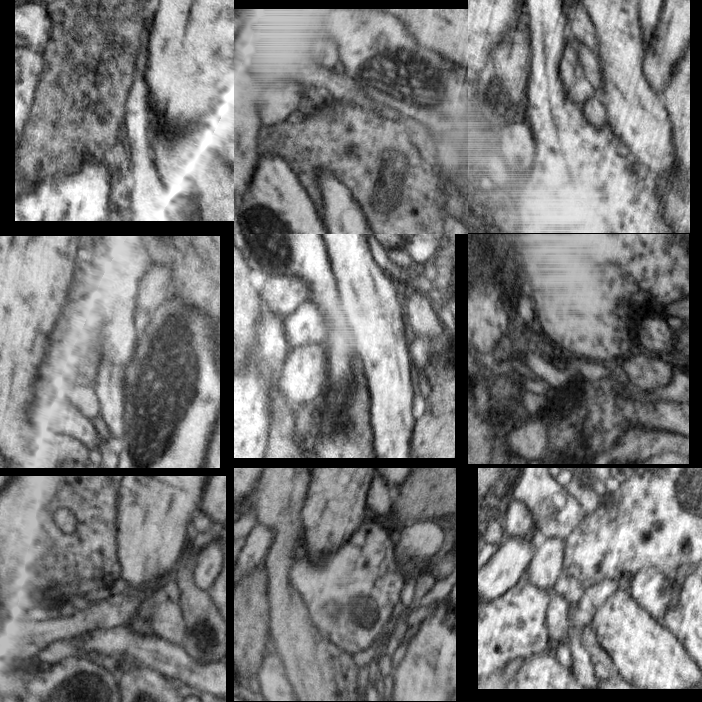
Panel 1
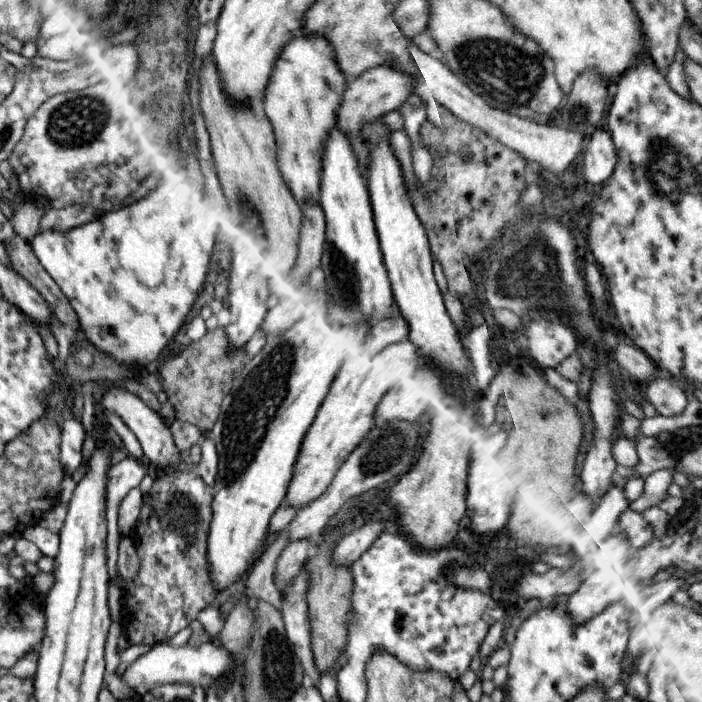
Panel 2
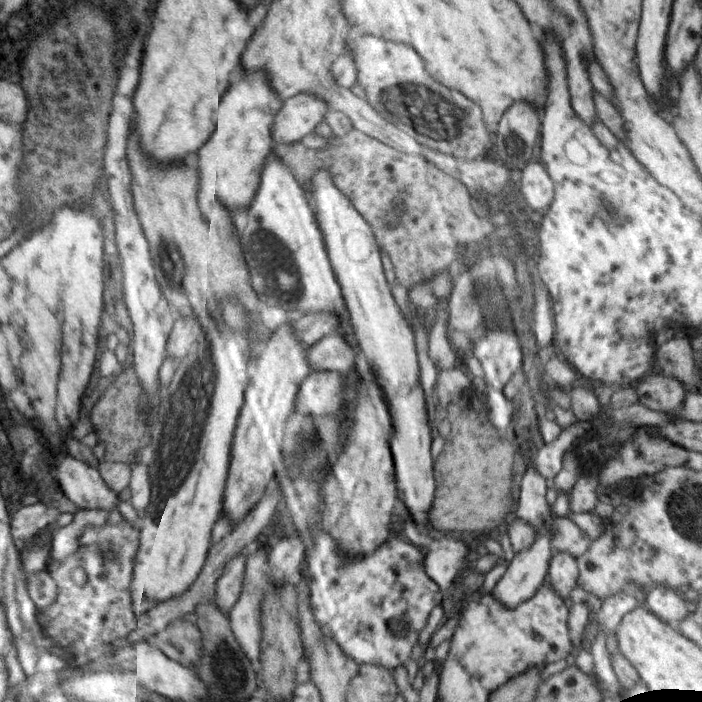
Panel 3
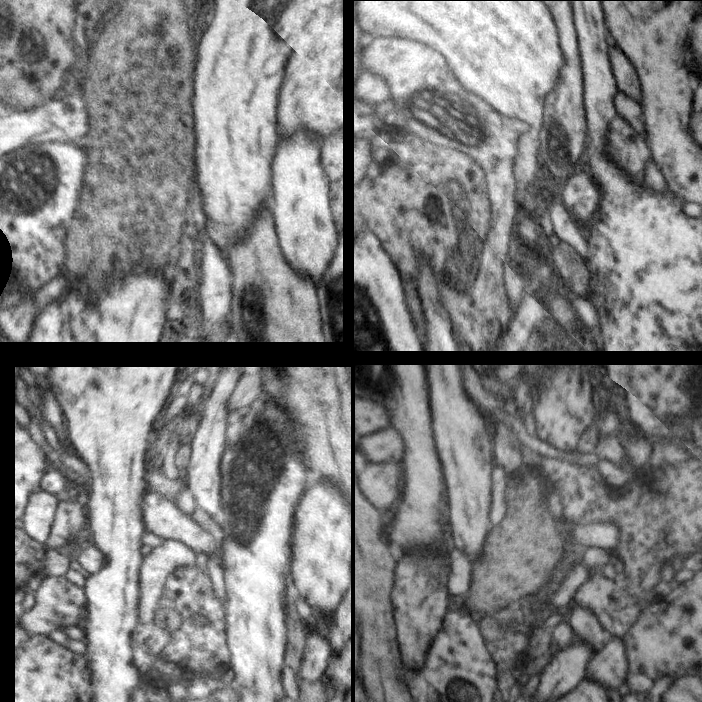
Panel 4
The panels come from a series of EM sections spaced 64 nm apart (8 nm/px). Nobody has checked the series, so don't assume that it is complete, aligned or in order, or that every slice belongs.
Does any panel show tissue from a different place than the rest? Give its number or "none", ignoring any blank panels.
none

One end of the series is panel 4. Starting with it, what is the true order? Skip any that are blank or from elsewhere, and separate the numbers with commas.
4, 1, 3, 2

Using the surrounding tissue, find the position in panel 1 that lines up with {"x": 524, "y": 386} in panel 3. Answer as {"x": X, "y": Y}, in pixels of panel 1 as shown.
{"x": 508, "y": 357}

